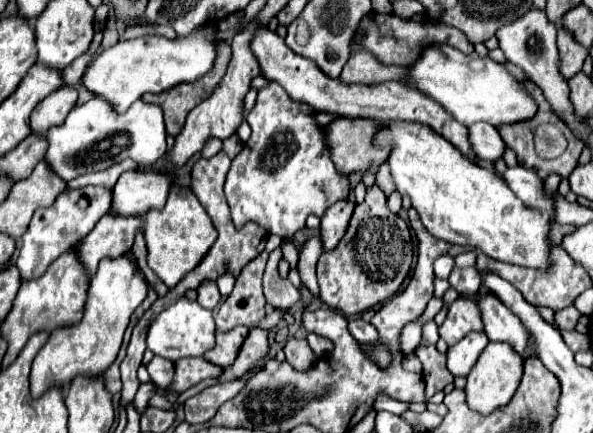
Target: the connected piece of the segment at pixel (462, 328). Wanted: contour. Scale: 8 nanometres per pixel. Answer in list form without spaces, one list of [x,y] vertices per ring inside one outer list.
[[[458,299],[450,305],[446,321],[440,325],[440,337],[454,345],[470,331],[482,331],[480,309],[476,309],[472,299]]]

